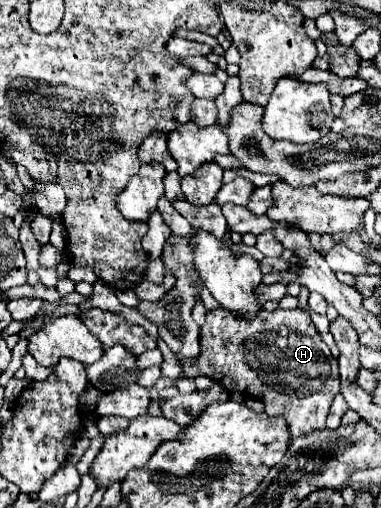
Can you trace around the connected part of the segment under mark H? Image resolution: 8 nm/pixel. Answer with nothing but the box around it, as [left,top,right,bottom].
[181,307,341,437]

